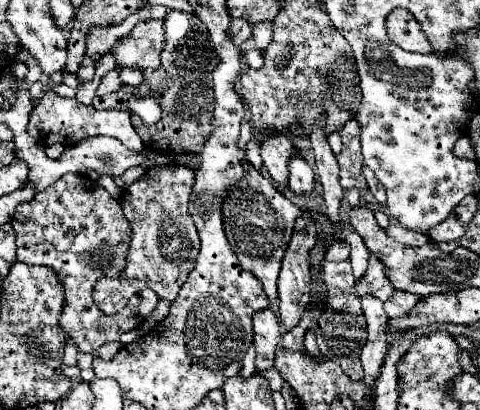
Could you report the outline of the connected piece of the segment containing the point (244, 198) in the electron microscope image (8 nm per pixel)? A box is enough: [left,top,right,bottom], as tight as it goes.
[222,163,300,305]

